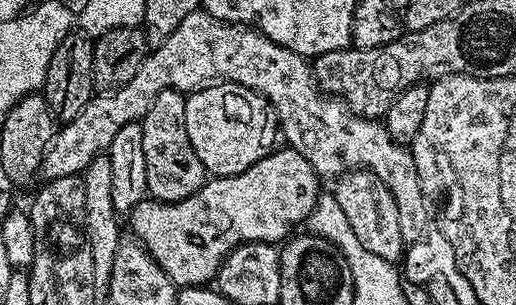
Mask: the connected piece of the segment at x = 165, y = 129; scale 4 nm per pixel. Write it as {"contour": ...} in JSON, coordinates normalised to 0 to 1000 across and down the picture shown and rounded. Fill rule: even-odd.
{"contour":[[[335,289],[316,295],[300,321],[300,334],[293,348],[293,361],[285,361],[285,374],[269,397],[277,426],[277,508],[285,518],[285,633],[298,656],[312,656],[318,669],[337,669],[355,649],[370,649],[370,636],[378,636],[388,616],[397,607],[401,567],[393,531],[386,531],[386,505],[378,505],[378,492],[370,479],[370,452],[362,452],[362,374],[359,370],[359,321],[360,305],[341,302]]]}

